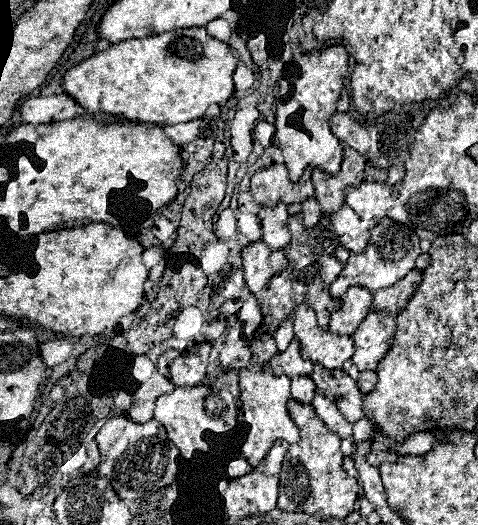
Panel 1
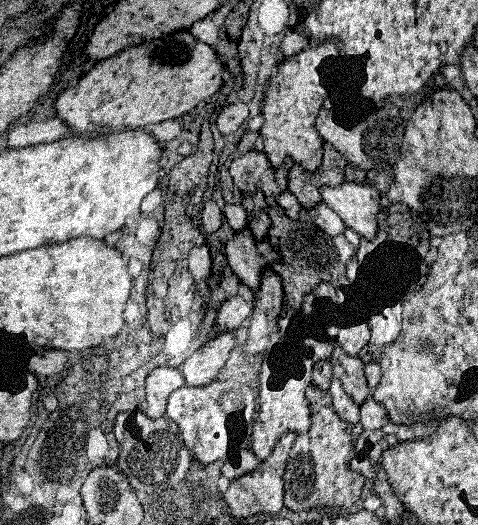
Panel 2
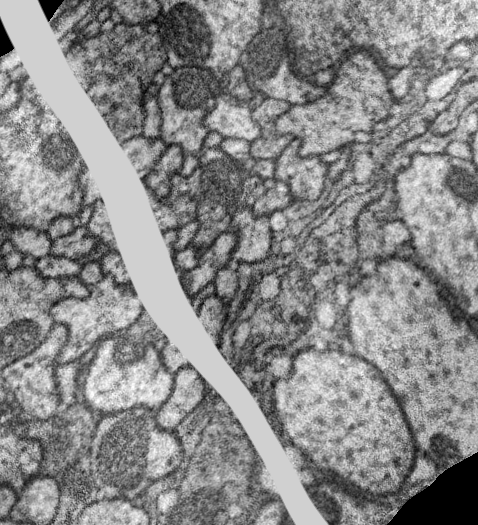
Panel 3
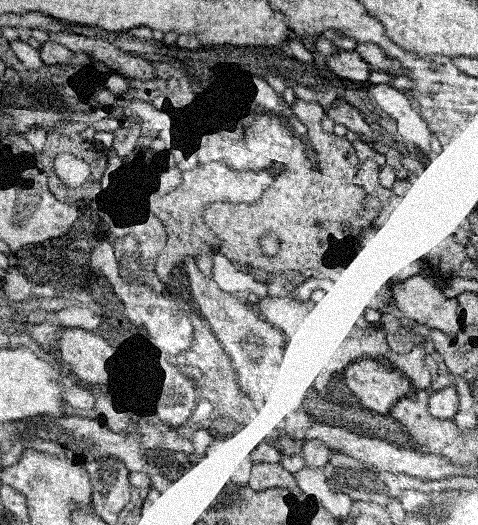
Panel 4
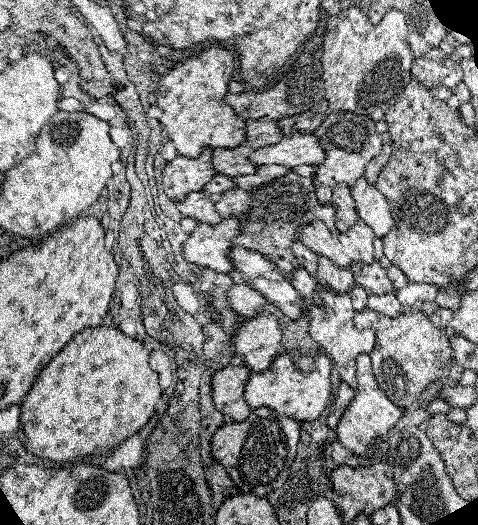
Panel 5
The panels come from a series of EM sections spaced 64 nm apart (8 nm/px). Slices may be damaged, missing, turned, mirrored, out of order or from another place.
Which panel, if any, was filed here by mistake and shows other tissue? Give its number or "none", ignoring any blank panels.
4

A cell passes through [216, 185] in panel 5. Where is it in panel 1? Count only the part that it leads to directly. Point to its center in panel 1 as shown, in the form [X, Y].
[311, 211]

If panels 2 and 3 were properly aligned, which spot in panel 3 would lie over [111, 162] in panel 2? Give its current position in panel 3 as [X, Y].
[411, 301]

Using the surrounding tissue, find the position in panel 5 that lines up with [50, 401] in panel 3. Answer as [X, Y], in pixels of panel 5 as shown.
[350, 431]

